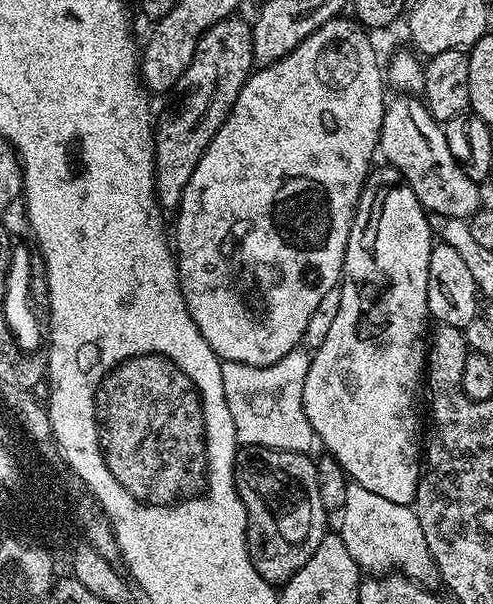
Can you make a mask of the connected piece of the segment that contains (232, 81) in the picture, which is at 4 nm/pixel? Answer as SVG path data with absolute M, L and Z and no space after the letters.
M232 16L215 22L201 36L197 48L193 52L193 60L189 68L177 80L173 91L175 102L157 120L155 134L155 194L158 205L163 209L175 211L180 207L181 196L187 187L205 148L212 142L213 136L219 131L221 124L231 111L232 104L237 100L243 85L253 73L255 57L253 56L253 44L251 43L250 21Z

